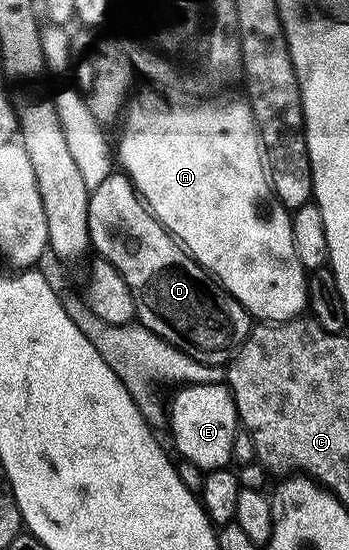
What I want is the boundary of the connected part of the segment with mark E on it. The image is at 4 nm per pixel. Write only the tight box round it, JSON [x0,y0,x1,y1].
[167,382,242,472]

